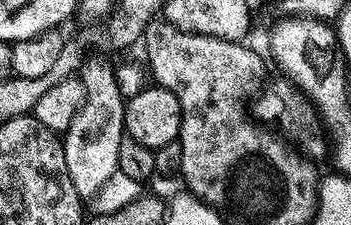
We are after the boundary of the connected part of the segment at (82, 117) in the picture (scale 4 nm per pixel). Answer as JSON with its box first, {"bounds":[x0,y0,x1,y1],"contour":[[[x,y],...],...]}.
{"bounds":[63,86,125,198],"contour":[[[119,86],[85,88],[86,101],[82,111],[73,116],[63,135],[65,165],[79,196],[89,198],[118,172],[120,142],[125,137],[125,97]]]}

